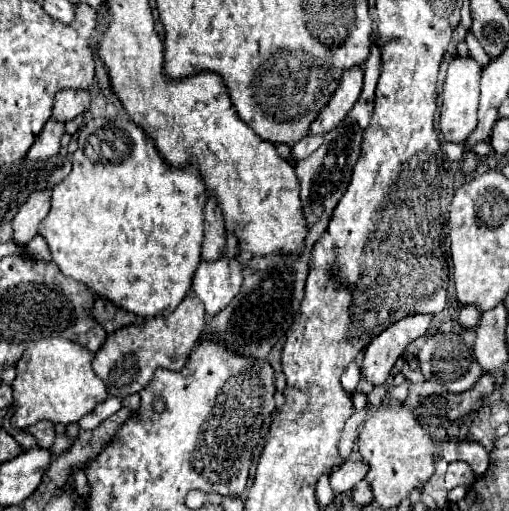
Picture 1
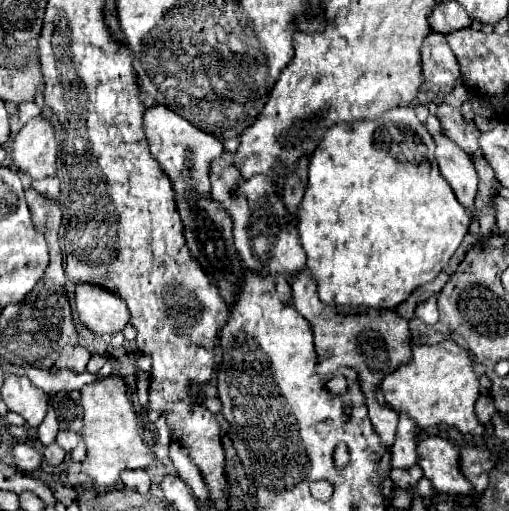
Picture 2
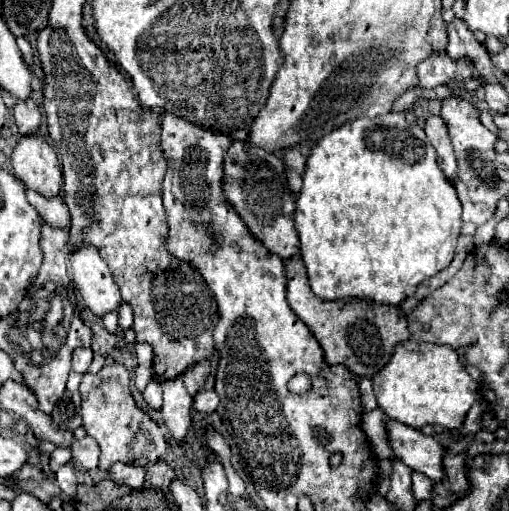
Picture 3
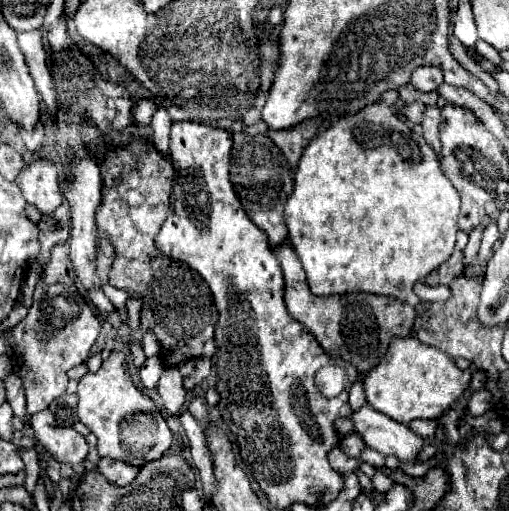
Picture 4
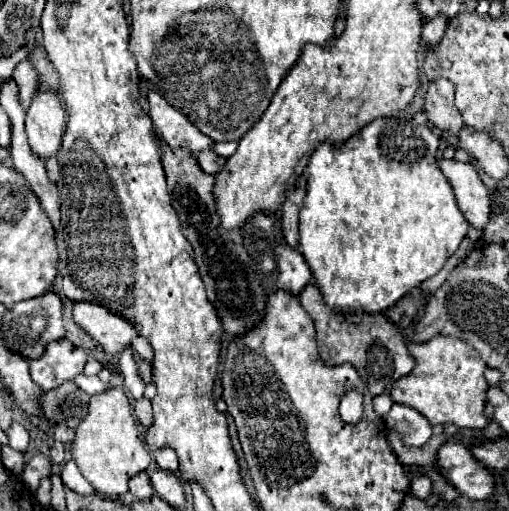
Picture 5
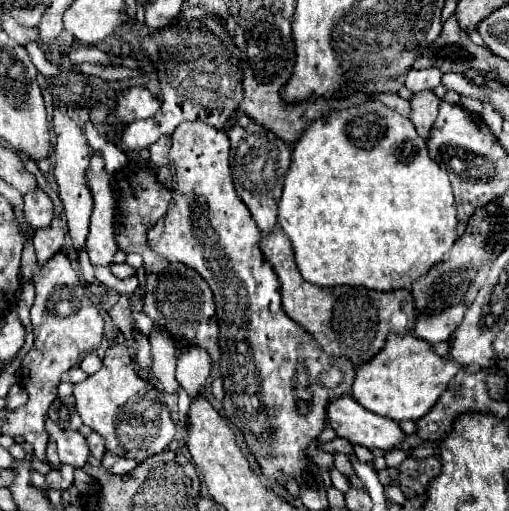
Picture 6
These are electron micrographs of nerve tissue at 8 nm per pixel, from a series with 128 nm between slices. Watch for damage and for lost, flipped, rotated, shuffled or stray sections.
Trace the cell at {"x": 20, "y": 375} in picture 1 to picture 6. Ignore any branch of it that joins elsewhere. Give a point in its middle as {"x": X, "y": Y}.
{"x": 407, "y": 378}

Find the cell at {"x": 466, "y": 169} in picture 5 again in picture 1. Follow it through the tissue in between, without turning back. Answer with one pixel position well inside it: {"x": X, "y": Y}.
{"x": 24, "y": 224}

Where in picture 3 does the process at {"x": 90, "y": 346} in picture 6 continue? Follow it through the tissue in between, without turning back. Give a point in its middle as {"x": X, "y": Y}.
{"x": 36, "y": 337}

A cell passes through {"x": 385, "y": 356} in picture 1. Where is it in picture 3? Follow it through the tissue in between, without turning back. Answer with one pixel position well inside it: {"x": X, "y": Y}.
{"x": 101, "y": 295}

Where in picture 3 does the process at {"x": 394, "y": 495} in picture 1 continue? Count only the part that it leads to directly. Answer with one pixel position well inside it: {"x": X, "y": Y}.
{"x": 126, "y": 436}

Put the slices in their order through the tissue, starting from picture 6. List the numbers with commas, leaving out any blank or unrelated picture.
6, 4, 3, 2, 5, 1

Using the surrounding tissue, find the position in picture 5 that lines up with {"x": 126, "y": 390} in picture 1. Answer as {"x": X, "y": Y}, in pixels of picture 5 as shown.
{"x": 382, "y": 390}

